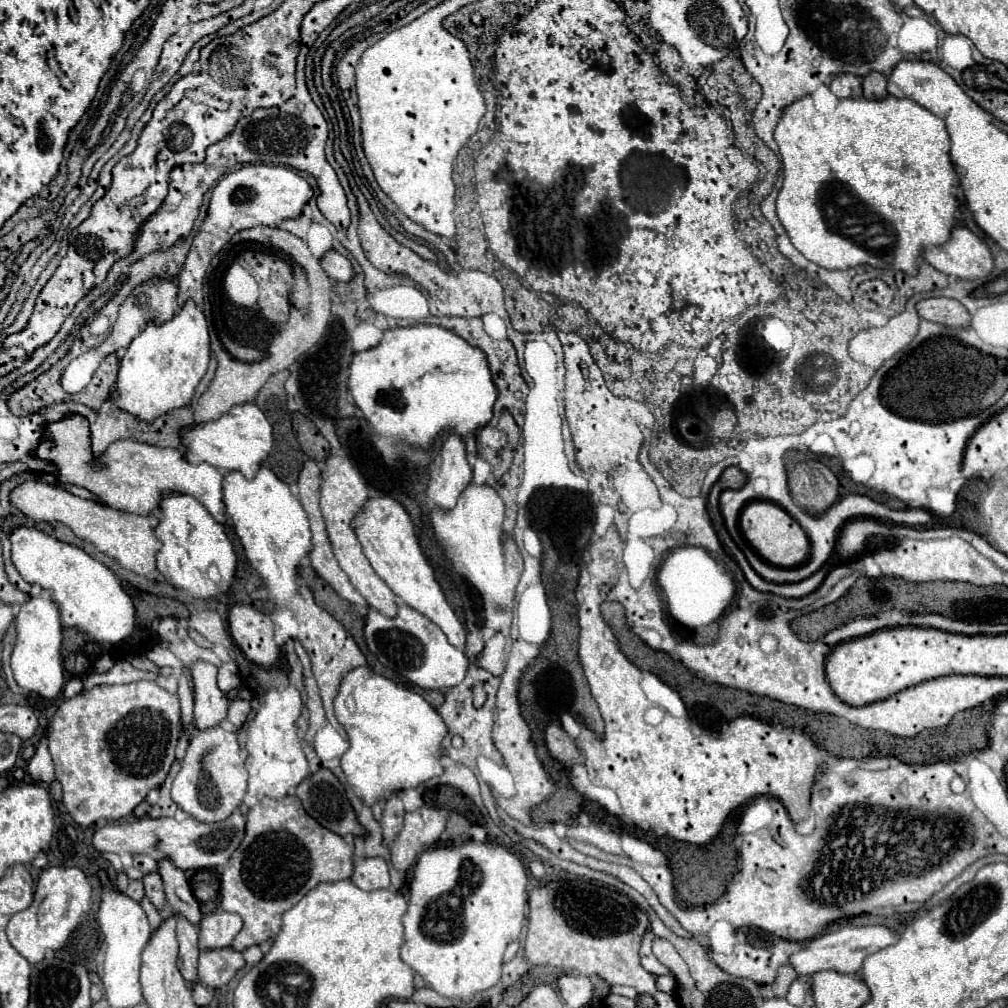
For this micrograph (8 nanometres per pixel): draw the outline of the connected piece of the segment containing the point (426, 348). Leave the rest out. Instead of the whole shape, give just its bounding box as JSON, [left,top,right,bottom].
[349,325,497,451]

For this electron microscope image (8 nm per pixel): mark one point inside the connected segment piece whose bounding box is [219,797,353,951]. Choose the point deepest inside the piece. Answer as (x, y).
(284, 854)

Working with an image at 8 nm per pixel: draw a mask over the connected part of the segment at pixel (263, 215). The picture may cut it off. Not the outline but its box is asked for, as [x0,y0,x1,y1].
[177,165,313,305]

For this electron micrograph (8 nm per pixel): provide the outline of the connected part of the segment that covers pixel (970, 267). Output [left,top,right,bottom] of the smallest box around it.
[923,225,993,281]

